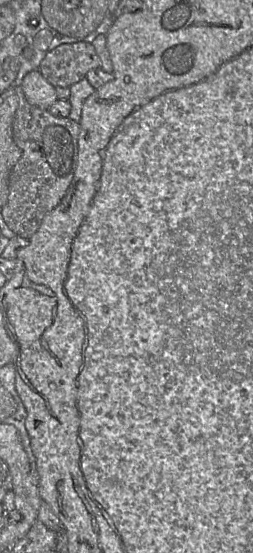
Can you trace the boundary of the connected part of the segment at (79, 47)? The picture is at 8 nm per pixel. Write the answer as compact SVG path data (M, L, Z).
M76 42L62 44L48 51L40 63L38 71L54 87L69 88L86 77L87 73L101 67L101 61L92 43Z

